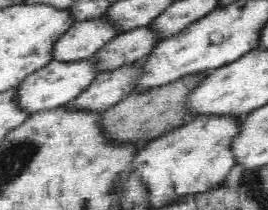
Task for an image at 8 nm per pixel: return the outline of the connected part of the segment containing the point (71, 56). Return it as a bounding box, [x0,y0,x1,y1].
[50,19,116,62]

